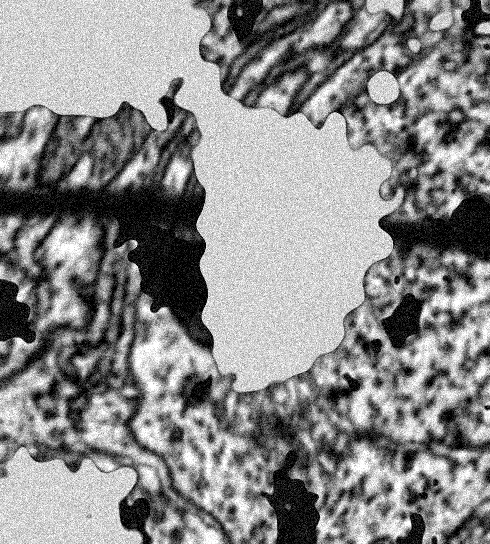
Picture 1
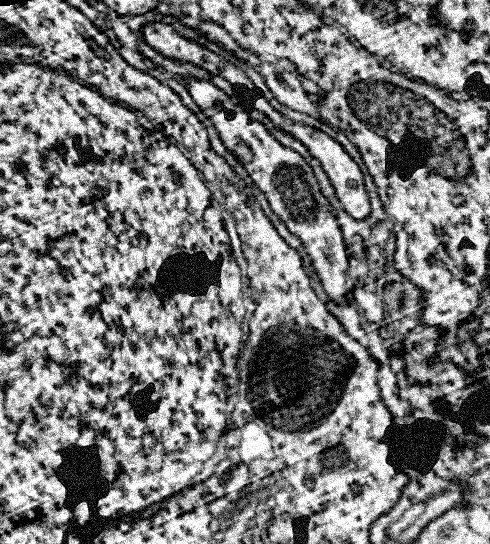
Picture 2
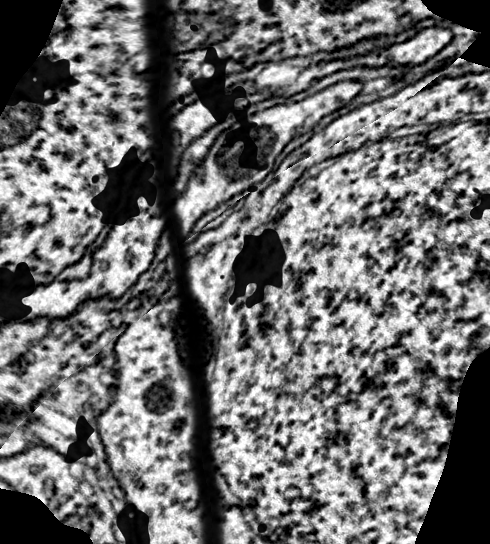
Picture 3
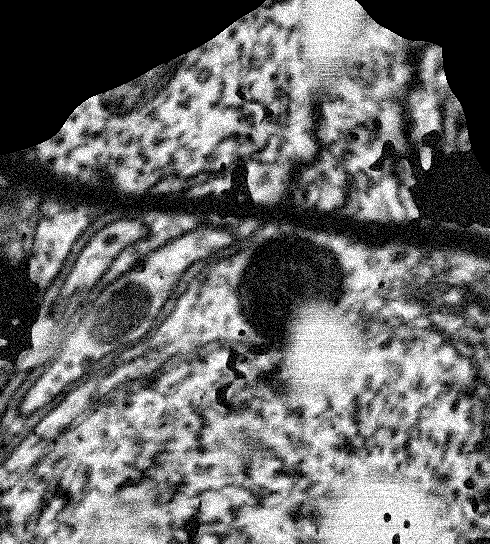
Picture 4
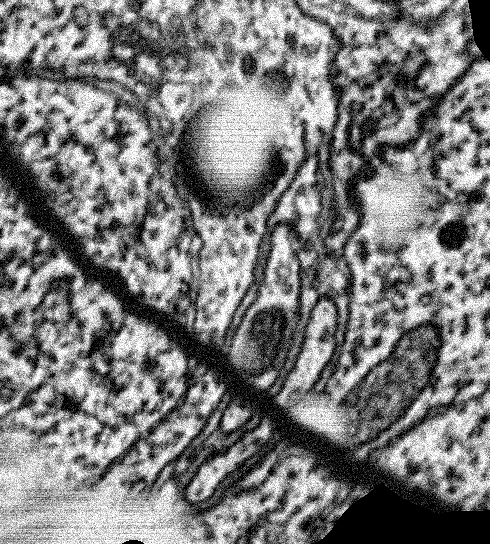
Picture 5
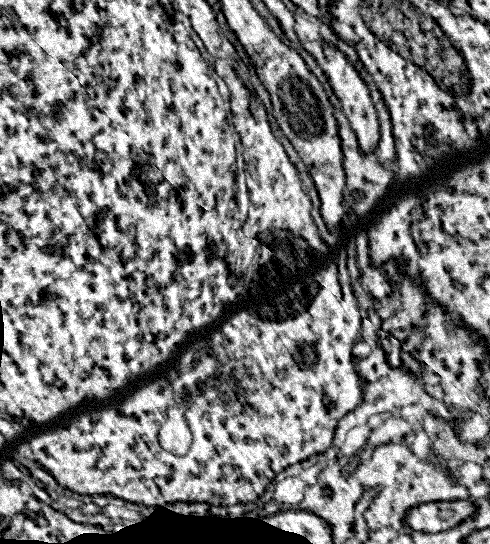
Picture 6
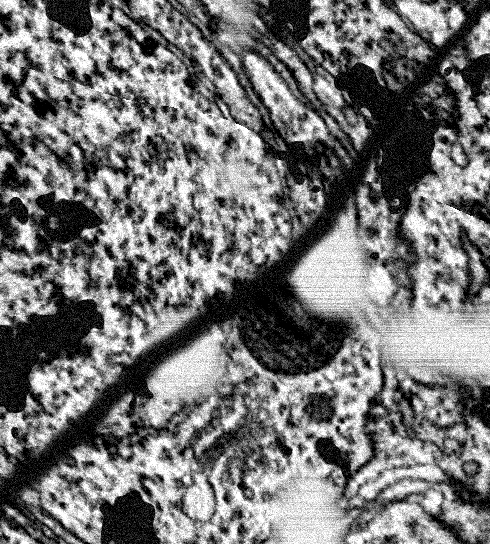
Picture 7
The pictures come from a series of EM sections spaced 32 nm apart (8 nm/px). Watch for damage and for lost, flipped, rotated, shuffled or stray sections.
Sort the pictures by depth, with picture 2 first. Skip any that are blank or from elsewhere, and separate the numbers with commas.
2, 5, 1, 6, 7, 4, 3

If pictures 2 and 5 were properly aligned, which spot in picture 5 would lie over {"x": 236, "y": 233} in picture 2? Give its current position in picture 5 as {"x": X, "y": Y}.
{"x": 193, "y": 322}

